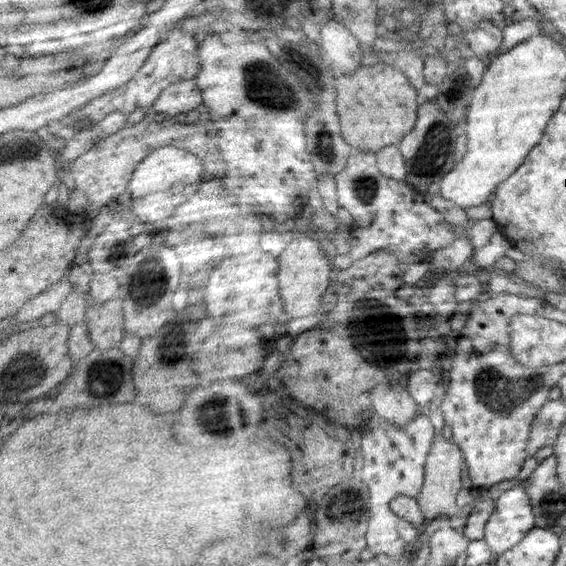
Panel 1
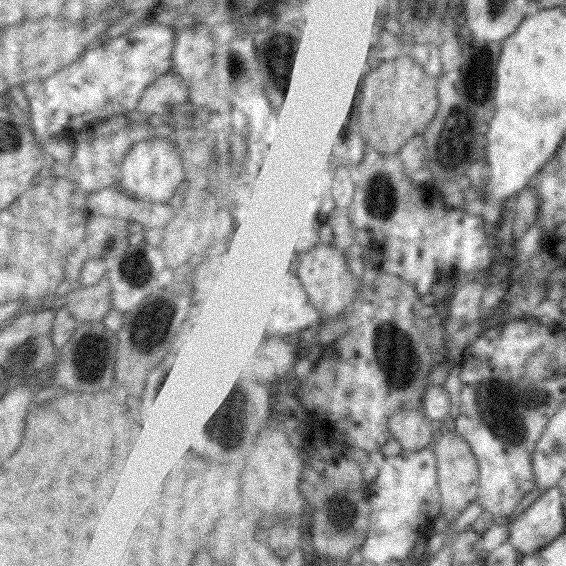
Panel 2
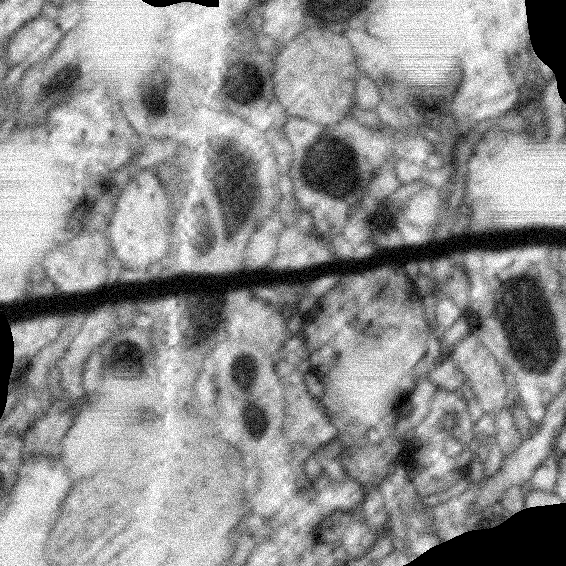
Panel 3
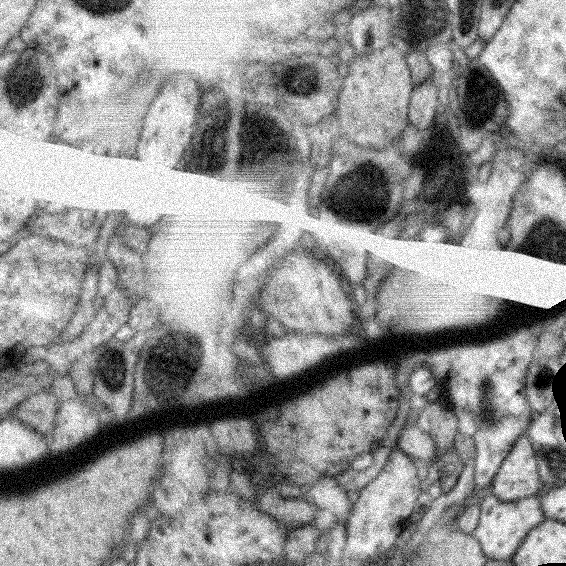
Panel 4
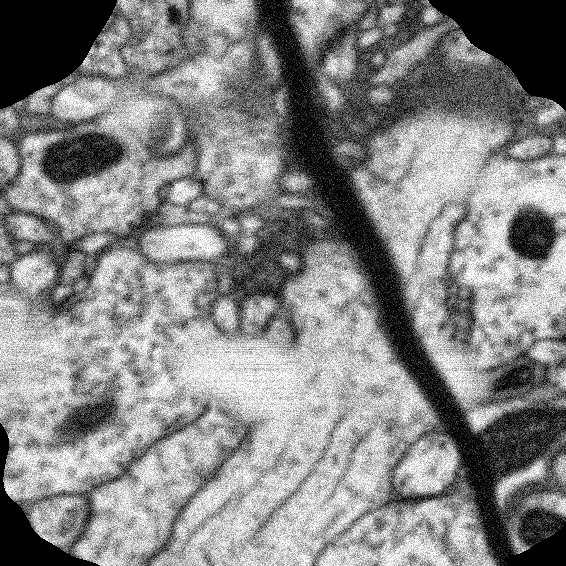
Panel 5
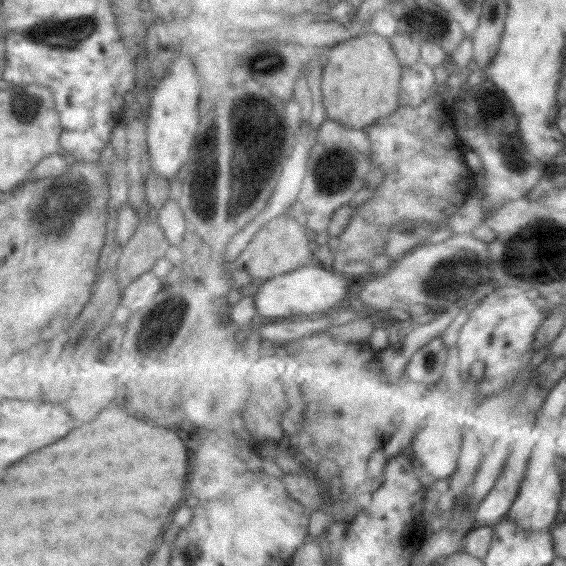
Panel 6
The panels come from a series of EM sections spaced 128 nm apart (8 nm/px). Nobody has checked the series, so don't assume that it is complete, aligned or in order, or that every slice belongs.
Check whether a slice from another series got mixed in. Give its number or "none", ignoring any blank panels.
5

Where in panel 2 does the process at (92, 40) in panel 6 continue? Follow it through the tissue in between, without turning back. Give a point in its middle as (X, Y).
(104, 84)

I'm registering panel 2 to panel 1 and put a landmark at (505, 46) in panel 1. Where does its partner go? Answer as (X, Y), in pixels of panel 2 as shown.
(516, 32)

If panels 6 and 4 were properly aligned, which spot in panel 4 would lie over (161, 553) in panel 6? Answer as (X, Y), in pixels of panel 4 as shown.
(124, 548)

